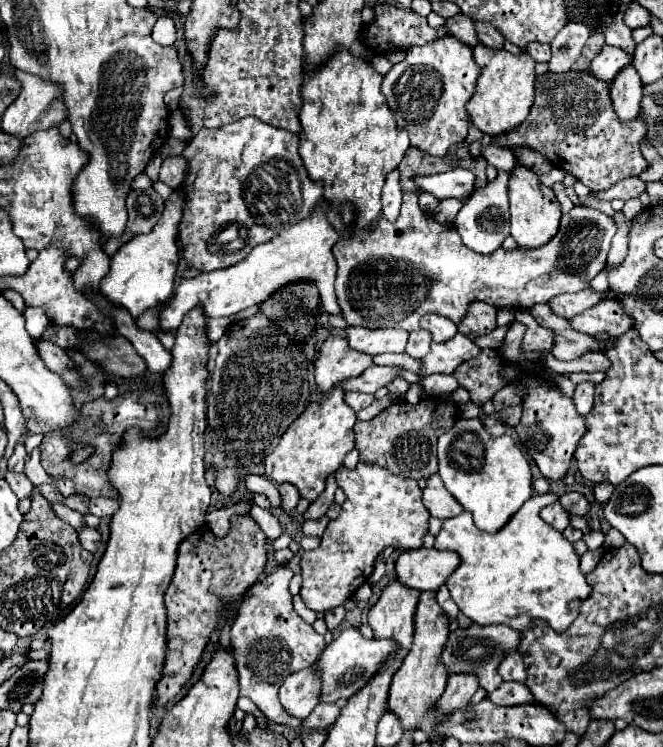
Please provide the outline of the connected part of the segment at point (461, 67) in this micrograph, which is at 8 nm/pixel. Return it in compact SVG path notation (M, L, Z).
M451 34L429 46L411 46L405 60L393 64L383 76L381 90L399 128L409 132L411 144L431 156L447 156L451 146L467 138L469 116L465 104L471 100L479 78L479 66L473 62L469 46L461 46Z

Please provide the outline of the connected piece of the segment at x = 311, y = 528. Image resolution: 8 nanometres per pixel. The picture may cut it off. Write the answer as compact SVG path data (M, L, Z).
M323 516L323 518L319 518L319 520L307 520L307 522L303 522L303 534L305 534L305 536L321 538L323 532L325 532L325 528L327 528L327 522L329 522L327 516Z

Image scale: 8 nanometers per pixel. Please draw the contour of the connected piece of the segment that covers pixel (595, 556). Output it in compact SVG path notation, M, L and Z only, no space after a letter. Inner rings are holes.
M587 550L587 552L581 556L581 572L583 572L583 574L589 574L589 572L597 566L597 562L601 560L601 554L603 554L601 550L593 550L593 552Z

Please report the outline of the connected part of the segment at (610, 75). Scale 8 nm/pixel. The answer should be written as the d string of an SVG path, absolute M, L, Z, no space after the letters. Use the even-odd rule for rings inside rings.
M603 46L591 62L591 74L601 80L613 80L625 66L631 64L631 54L619 46Z

